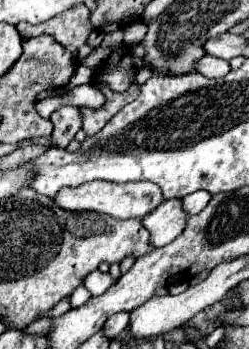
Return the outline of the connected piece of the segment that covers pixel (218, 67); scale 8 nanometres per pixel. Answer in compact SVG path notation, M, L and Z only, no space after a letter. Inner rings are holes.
M204 56L198 64L196 64L198 72L202 76L208 76L208 78L220 78L220 76L226 76L230 72L230 62L228 60L222 60L222 58L216 58L216 56Z

